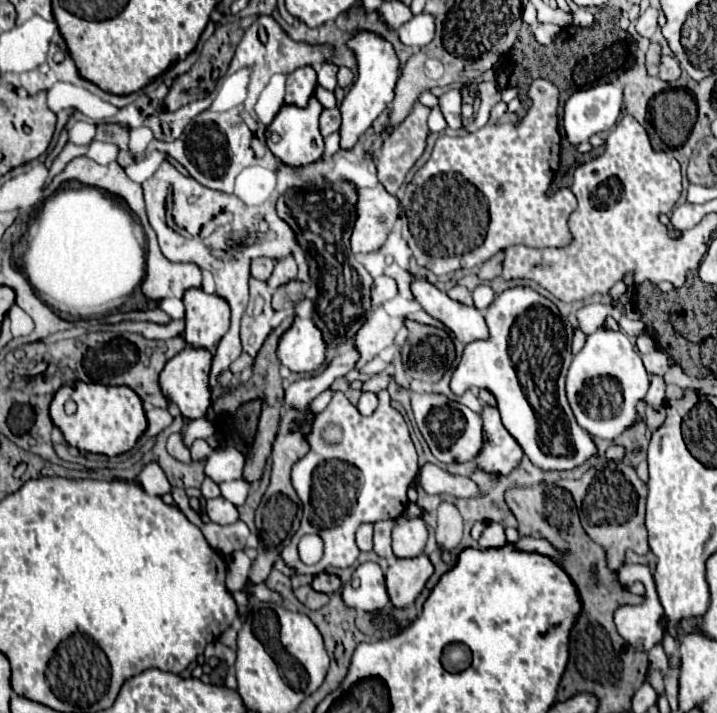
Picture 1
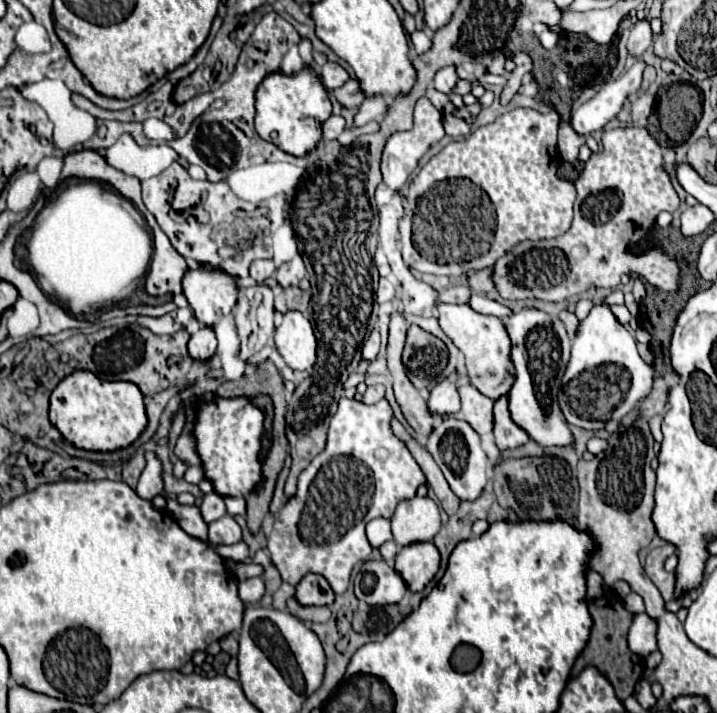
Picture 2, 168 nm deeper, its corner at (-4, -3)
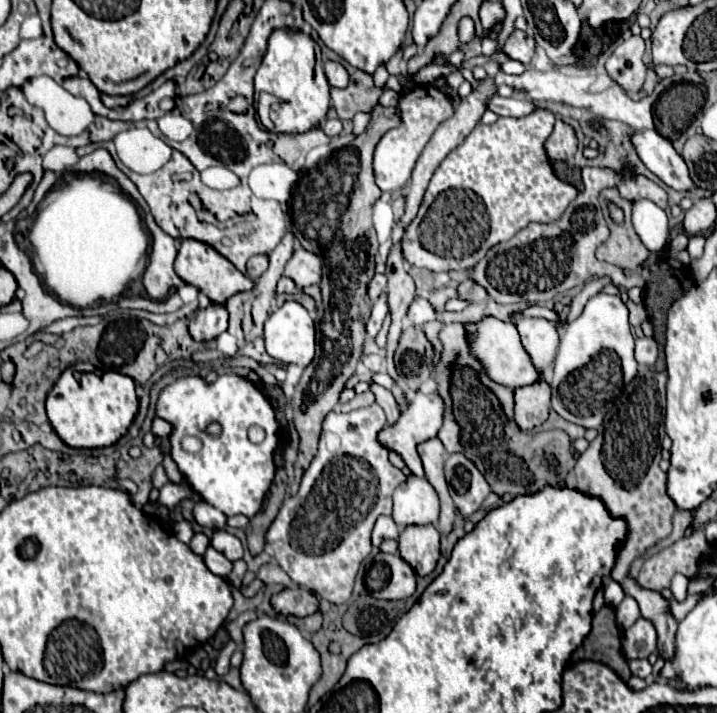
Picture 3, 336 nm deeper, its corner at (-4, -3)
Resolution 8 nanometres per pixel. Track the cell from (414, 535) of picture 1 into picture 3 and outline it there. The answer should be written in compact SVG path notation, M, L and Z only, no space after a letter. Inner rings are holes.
M410 473L408 481L394 491L392 519L398 527L408 525L436 525L438 523L438 495L426 479Z

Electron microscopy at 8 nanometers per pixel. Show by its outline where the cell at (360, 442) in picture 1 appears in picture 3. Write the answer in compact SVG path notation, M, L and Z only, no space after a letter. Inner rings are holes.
M378 403L350 413L332 411L322 425L318 453L314 455L310 467L306 469L298 493L294 497L284 499L276 519L272 521L266 533L268 547L272 547L274 553L272 557L288 573L288 577L298 587L312 589L334 605L346 603L350 599L358 567L372 549L370 543L372 527L380 515L392 513L392 493L398 485L408 481L408 475L404 475L398 467L390 463L386 447L378 441L378 433L384 427L386 427L386 415Z

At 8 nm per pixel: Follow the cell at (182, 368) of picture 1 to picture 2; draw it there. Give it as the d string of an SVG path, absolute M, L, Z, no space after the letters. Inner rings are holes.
M202 327L196 335L190 337L188 341L188 351L194 359L210 359L216 351L216 337L214 337L214 329L206 329Z

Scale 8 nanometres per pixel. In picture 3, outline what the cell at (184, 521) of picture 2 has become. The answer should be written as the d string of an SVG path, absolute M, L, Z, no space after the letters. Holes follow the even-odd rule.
M194 533L192 541L190 541L190 549L192 549L194 553L204 555L204 551L208 549L208 545L210 545L210 539L208 539L204 533Z

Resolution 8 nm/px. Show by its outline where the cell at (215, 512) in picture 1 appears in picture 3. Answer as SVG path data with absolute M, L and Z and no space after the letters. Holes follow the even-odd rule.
M216 529L212 535L212 547L220 553L224 553L230 561L236 561L242 557L242 543L236 535L232 535L226 529Z

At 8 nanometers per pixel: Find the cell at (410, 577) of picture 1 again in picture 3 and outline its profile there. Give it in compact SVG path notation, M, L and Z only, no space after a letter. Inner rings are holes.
M410 525L398 539L400 557L416 571L418 577L430 575L440 557L440 535L434 525Z

